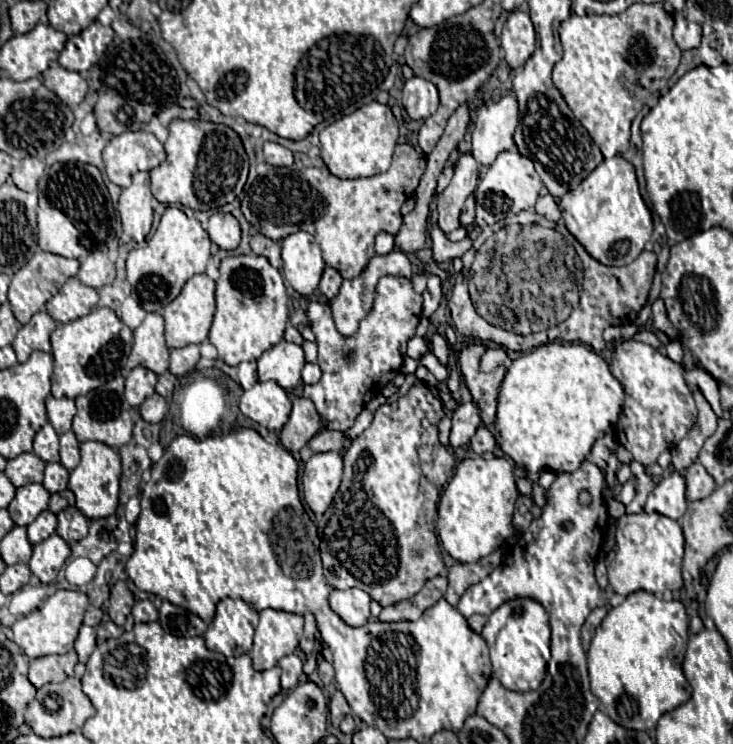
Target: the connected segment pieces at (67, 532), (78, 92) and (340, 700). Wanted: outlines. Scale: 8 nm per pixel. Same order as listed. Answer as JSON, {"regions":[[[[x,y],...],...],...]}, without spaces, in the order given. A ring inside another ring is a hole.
{"regions":[[[[67,507],[61,513],[57,513],[55,533],[71,545],[87,535],[87,523],[87,517],[77,507]]],[[[49,67],[43,73],[43,85],[57,93],[57,97],[69,107],[79,105],[87,95],[87,81],[79,73],[63,67]]],[[[337,691],[337,693],[331,697],[331,701],[329,701],[329,713],[331,713],[331,725],[333,725],[333,727],[339,727],[339,723],[343,721],[343,717],[351,713],[351,707],[349,707],[349,703],[345,701],[345,697],[343,697],[341,691]]]]}

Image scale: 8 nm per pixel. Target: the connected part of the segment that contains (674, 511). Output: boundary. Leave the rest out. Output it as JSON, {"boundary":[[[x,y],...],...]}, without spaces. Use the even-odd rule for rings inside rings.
{"boundary":[[[677,471],[669,473],[667,477],[663,475],[661,481],[655,485],[655,489],[649,493],[645,511],[657,511],[661,515],[667,515],[671,519],[679,519],[685,509],[687,509],[687,499],[685,499],[685,477]]]}

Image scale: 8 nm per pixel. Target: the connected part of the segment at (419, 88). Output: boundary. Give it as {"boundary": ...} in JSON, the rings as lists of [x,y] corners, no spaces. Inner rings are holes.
{"boundary":[[[411,77],[409,81],[405,81],[401,103],[411,119],[423,121],[423,119],[431,117],[439,107],[437,87],[427,79]]]}

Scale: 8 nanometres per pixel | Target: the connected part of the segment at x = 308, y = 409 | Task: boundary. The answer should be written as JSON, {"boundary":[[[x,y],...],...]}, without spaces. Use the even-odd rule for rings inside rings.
{"boundary":[[[297,397],[293,401],[293,411],[289,415],[287,425],[281,429],[281,443],[291,453],[297,453],[301,447],[307,445],[307,441],[321,431],[325,421],[319,417],[313,401],[305,397]]]}

